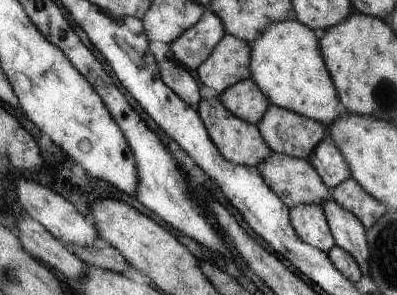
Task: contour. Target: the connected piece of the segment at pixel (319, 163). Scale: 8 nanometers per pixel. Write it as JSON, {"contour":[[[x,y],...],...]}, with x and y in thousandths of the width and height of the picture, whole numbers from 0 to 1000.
{"contour":[[[824,461],[809,485],[801,485],[796,508],[778,529],[776,542],[809,593],[819,627],[829,641],[849,634],[866,620],[884,597],[884,576],[877,546],[859,519],[834,461]]]}

